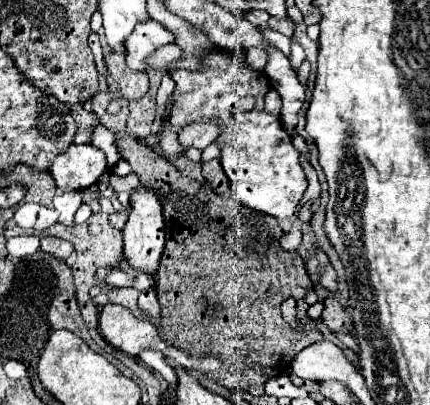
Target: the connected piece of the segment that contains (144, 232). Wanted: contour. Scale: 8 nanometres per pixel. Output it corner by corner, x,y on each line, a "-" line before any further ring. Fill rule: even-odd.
140,185
130,191
130,203
132,203
132,213
124,227
124,259
138,273
154,277
158,273
160,257
164,251
164,217
162,217
160,197
156,191

